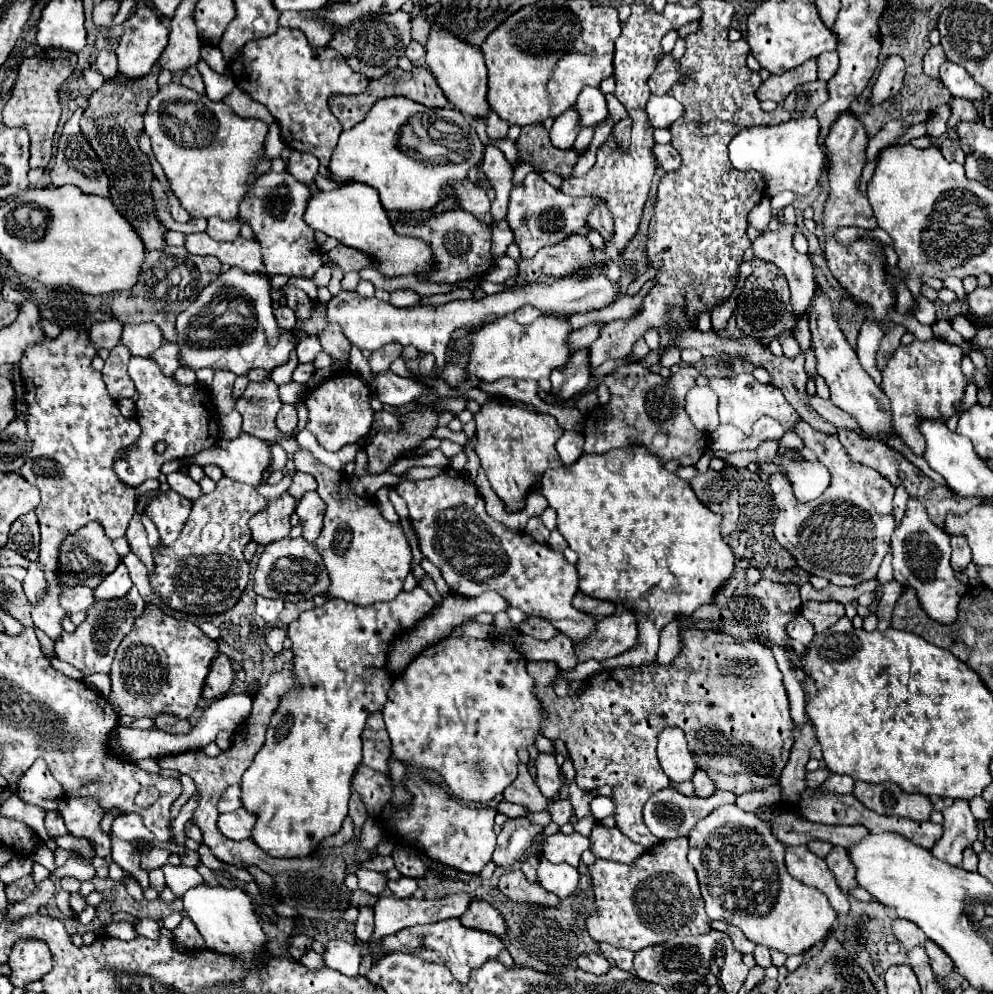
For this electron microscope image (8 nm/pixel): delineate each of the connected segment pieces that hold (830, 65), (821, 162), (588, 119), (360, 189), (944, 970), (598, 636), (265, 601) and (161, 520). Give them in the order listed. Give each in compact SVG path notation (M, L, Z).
M823 52L819 58L817 58L817 66L819 66L819 80L831 80L837 72L837 66L839 66L839 56L837 52Z
M817 118L789 120L777 126L755 126L745 128L729 144L729 158L737 170L757 170L763 174L767 192L771 196L781 190L791 190L795 194L809 194L821 176L829 172L829 152L819 142L821 128Z
M583 88L575 108L579 110L579 122L581 126L591 126L607 118L607 102L605 94L599 88Z
M345 184L345 186L335 188L333 192L323 192L321 188L311 190L303 220L313 230L325 232L327 236L337 238L345 246L351 246L351 248L357 248L381 258L381 272L385 276L429 272L433 264L433 252L429 250L425 242L395 234L387 218L387 212L379 202L377 190L369 188L367 184Z
M931 940L925 942L925 950L927 950L927 956L931 960L931 968L933 972L943 978L947 976L951 970L953 970L953 960L949 960L949 956L945 956L945 952L941 952L941 948L937 948L937 944L933 944Z
M625 608L619 614L607 616L597 622L595 632L575 644L575 650L579 654L579 660L603 660L617 656L637 644L637 620L633 612L625 612Z
M257 596L257 614L273 624L279 616L279 612L283 610L283 600L271 600L271 598L263 598L263 596Z
M167 490L167 492L157 494L147 504L145 516L153 520L153 524L159 530L161 542L165 546L169 546L169 544L173 544L177 540L177 536L179 536L185 520L189 518L191 508L193 508L191 500L183 498L181 494L177 494L173 490Z

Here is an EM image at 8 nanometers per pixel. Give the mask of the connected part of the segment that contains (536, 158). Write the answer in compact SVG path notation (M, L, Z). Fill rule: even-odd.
M529 124L521 128L515 146L519 158L515 164L511 164L513 168L517 168L519 164L531 164L535 172L553 172L561 178L571 176L573 166L579 158L579 152L575 152L573 148L553 148L549 140L549 130L543 124Z

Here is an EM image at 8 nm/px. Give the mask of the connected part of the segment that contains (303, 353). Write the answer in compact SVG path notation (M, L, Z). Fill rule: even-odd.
M305 334L305 336L299 338L299 344L297 344L299 362L313 362L319 352L321 352L321 344L319 344L319 338L317 336Z

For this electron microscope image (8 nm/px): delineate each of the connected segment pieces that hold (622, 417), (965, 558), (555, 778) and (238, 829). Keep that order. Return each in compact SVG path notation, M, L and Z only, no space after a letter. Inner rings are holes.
M641 364L615 368L603 378L611 390L609 404L593 410L585 420L585 452L605 454L613 448L643 442L653 454L663 458L663 462L679 458L683 466L697 464L707 450L707 436L691 424L685 412L685 396L689 388L695 386L695 378L695 366L683 366L673 374L653 374ZM659 432L667 436L667 444L663 448L653 446L653 436Z
M951 536L951 548L953 548L951 566L955 572L959 572L971 562L971 552L969 546L965 544L965 536Z
M539 754L535 768L537 768L537 780L535 782L537 782L539 790L543 792L543 796L553 798L561 788L561 768L559 768L555 756Z
M239 808L231 814L221 814L217 828L231 840L247 840L251 838L251 830L257 822L257 816L247 812L245 808Z

